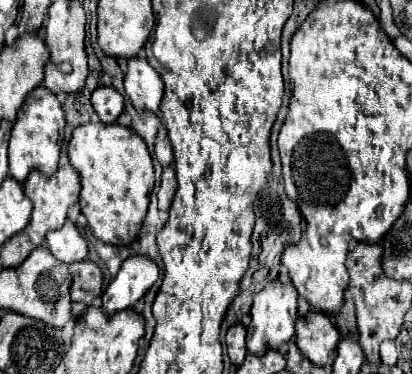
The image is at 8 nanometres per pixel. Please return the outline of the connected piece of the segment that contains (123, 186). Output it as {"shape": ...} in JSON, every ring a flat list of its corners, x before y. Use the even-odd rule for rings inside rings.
{"shape":[[96,87,92,91,92,107,102,123,86,123,76,127,68,141,68,159,80,175,82,185,80,209,96,239,112,245,130,245,138,237,150,203,148,193,154,187,152,157,146,143,130,127,116,123,124,111,124,99,114,87]]}

